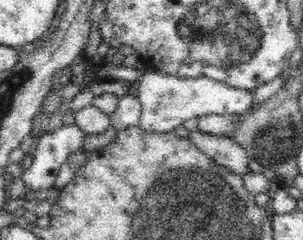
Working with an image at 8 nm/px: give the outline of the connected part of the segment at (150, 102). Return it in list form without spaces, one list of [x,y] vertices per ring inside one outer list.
[[[140,65],[145,68],[145,73],[139,77],[133,89],[142,104],[140,115],[141,129],[148,134],[167,133],[174,131],[183,121],[202,118],[206,115],[231,115],[245,114],[249,111],[254,101],[254,93],[238,88],[231,88],[226,83],[208,79],[207,77],[181,78],[175,75],[166,75],[157,72],[153,67]]]

